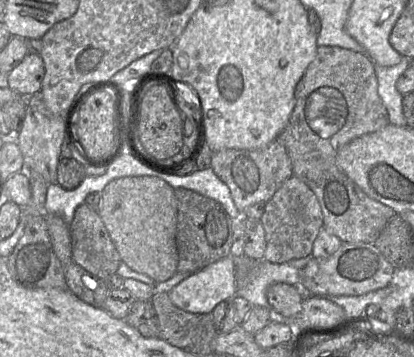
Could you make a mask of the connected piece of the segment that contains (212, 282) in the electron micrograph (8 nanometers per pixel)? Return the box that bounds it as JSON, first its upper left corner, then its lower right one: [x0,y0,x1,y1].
[167,256,236,313]

